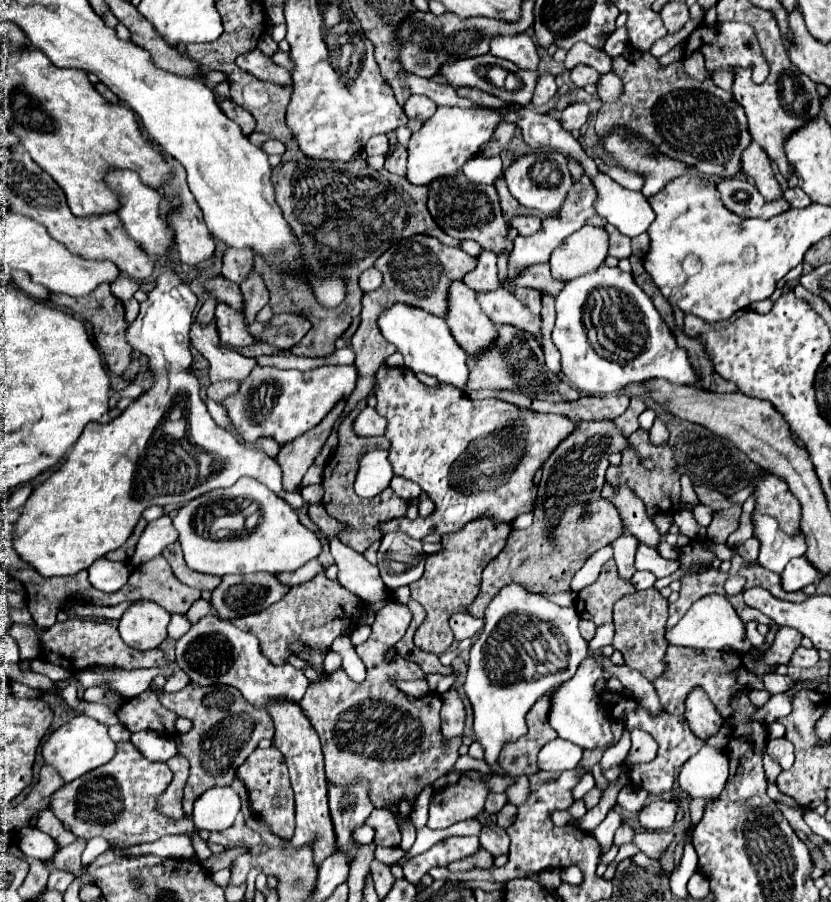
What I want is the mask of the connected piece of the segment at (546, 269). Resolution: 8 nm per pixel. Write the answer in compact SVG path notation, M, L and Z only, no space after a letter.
M536 264L526 268L514 282L516 286L524 286L524 288L534 288L538 292L548 292L554 298L560 294L560 290L564 288L566 282L560 282L556 278L550 276L550 266L548 264Z

